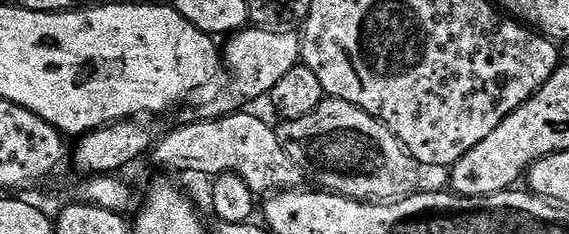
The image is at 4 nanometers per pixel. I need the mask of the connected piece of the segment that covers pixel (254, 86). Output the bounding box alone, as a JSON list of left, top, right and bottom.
[223,28,301,102]

